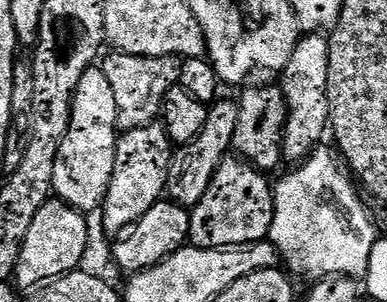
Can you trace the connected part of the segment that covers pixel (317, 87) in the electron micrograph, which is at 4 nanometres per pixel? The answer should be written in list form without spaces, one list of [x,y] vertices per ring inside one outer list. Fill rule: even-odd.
[[[322,32],[300,36],[289,63],[281,71],[281,88],[287,100],[287,123],[283,132],[284,162],[302,163],[314,149],[324,144],[323,132],[328,132],[331,123],[329,103],[329,49],[330,40]]]

